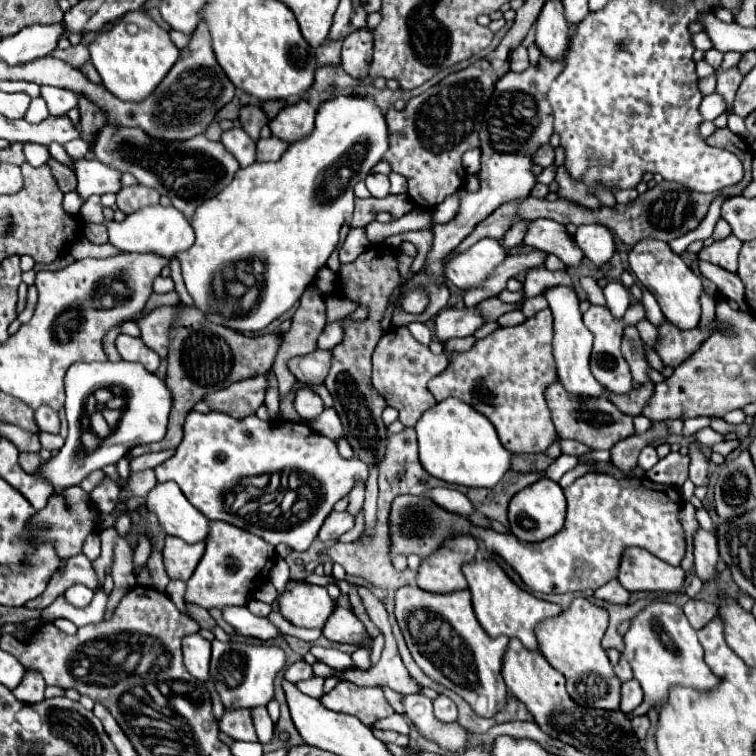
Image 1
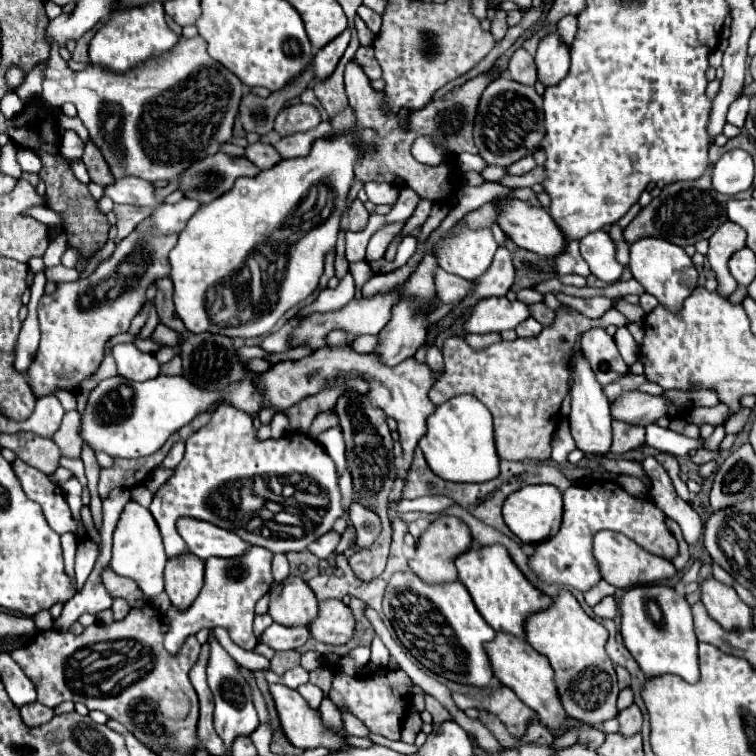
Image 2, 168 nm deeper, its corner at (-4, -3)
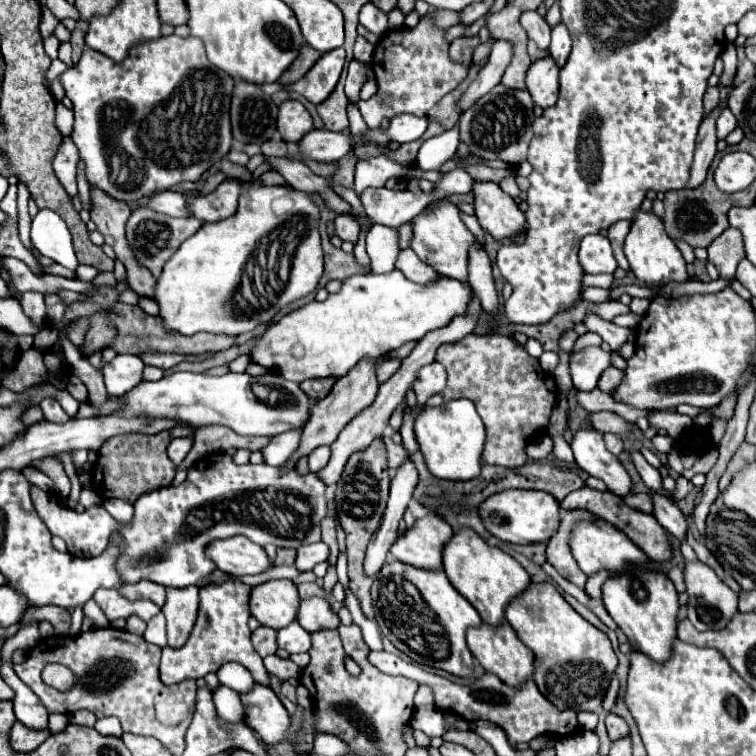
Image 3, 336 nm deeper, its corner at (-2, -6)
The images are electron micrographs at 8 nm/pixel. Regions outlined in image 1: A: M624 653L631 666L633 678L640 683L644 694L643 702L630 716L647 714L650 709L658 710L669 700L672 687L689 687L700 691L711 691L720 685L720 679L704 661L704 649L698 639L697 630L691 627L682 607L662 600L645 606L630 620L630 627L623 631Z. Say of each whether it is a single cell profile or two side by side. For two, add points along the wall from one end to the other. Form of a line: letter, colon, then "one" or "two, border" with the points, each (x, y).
A: one

